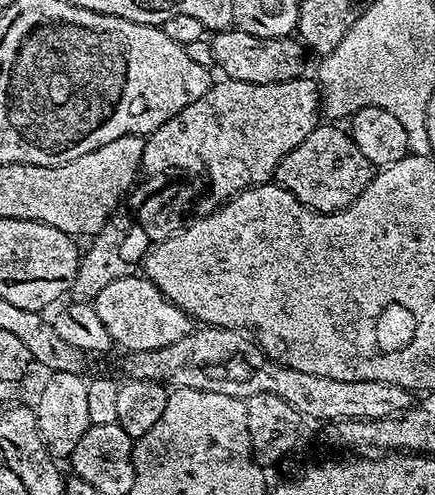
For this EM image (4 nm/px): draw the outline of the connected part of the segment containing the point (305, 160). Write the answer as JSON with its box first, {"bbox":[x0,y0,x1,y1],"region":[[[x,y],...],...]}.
{"bbox":[276,122,375,212],"region":[[[321,122],[283,162],[279,162],[276,183],[295,194],[299,202],[303,202],[316,212],[343,212],[361,197],[363,190],[372,182],[375,165],[367,158],[359,146],[355,146],[353,137],[344,127],[333,122]]]}

